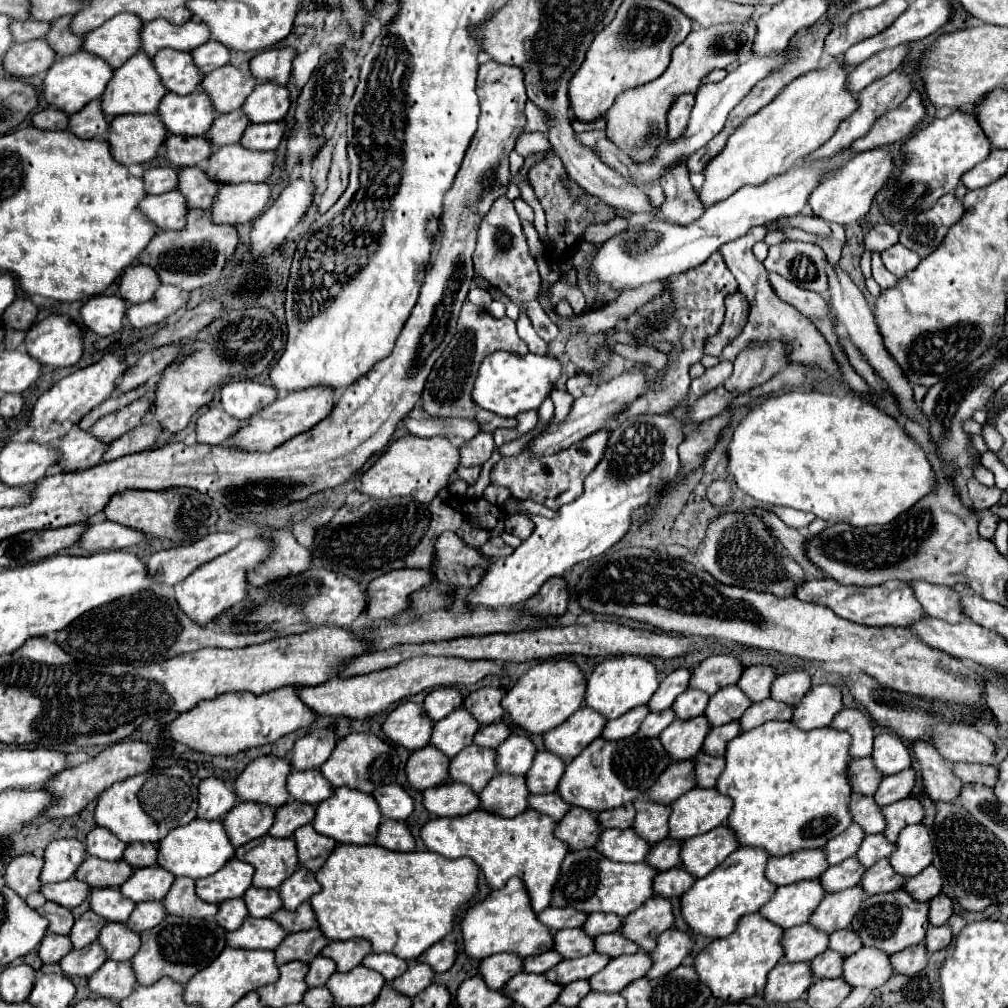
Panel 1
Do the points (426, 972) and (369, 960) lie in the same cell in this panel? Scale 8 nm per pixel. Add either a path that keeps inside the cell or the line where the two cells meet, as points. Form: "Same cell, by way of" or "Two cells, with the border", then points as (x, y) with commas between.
Two cells, with the border (388, 983), (392, 982), (394, 979), (396, 979), (396, 977), (399, 977), (402, 973), (404, 973), (404, 971), (410, 966), (410, 963)

